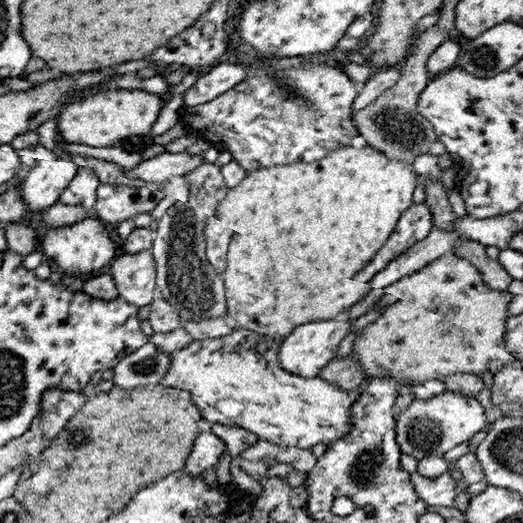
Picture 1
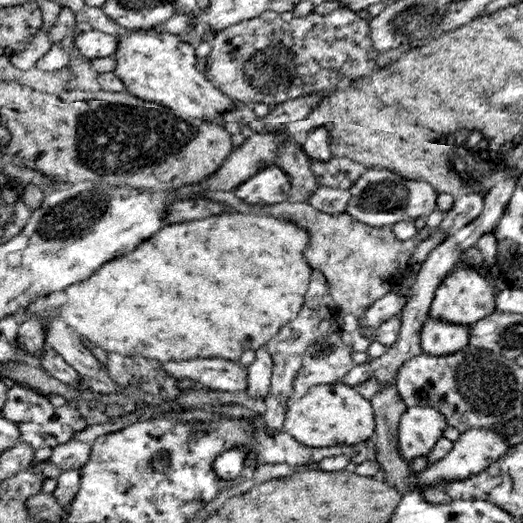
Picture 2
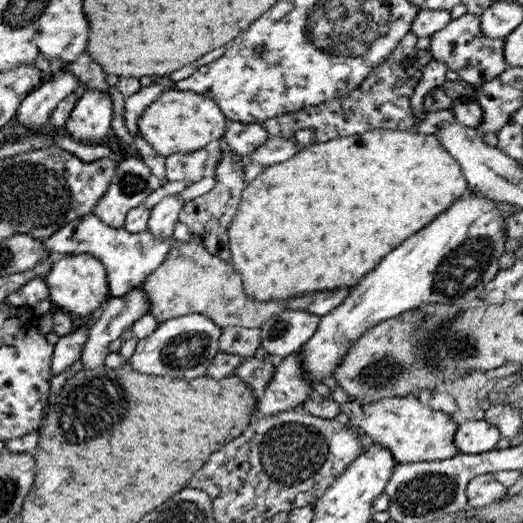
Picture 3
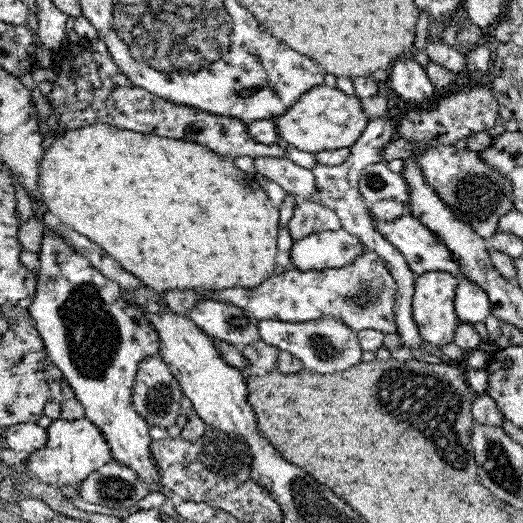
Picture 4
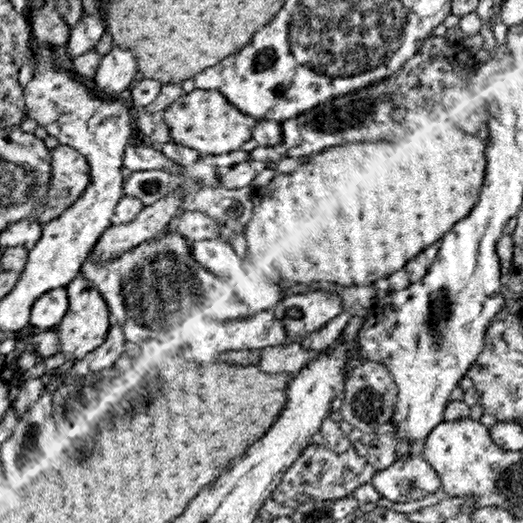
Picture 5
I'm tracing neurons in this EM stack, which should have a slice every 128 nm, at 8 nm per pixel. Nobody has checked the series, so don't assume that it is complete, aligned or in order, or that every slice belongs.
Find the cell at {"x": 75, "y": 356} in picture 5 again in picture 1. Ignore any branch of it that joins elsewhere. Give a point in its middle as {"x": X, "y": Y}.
{"x": 85, "y": 247}

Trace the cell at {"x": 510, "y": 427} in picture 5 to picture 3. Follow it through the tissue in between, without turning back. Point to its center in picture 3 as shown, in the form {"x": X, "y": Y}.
{"x": 475, "y": 437}

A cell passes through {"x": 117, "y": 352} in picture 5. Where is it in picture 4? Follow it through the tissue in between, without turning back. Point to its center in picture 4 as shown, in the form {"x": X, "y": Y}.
{"x": 337, "y": 187}

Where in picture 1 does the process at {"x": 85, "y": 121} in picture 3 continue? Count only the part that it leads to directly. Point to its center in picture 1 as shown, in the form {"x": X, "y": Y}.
{"x": 42, "y": 187}

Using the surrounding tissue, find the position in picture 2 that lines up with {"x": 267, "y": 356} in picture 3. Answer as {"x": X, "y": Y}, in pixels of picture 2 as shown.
{"x": 292, "y": 170}

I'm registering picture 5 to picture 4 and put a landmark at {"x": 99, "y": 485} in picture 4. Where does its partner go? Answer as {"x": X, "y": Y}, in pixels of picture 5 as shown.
{"x": 428, "y": 481}

